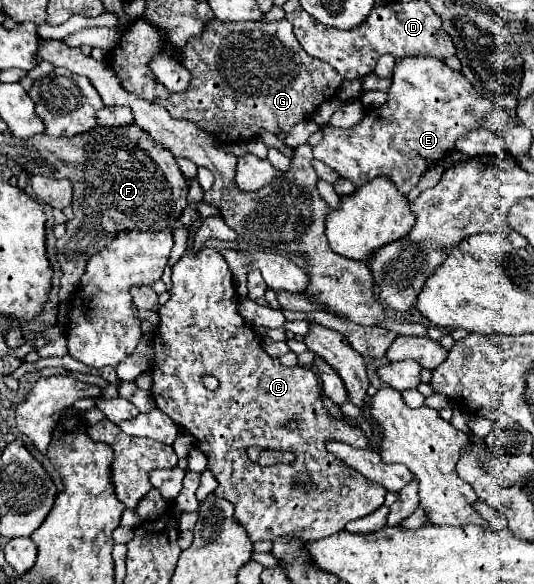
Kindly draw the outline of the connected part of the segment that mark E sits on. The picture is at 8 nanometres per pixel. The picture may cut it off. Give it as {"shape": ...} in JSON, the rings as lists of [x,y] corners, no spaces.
{"shape":[[[437,58],[397,60],[387,96],[383,106],[367,108],[365,118],[349,130],[323,126],[323,138],[313,146],[313,156],[333,168],[341,178],[351,180],[355,188],[377,176],[387,176],[407,196],[423,174],[455,150],[455,142],[461,136],[479,130],[485,114],[493,110],[491,100],[483,98],[461,72],[451,70]]]}

